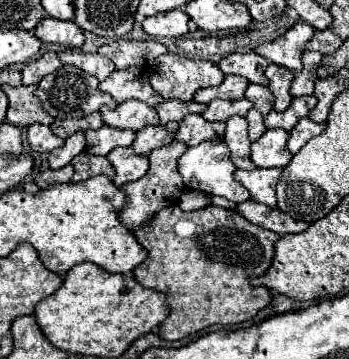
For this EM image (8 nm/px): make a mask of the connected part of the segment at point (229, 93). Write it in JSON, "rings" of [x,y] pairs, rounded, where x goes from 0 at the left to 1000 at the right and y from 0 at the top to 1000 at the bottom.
{"rings":[[[650,209],[639,220],[633,237],[622,242],[593,242],[593,248],[576,248],[559,259],[559,281],[564,287],[599,287],[610,276],[691,276],[702,248],[708,248],[713,226],[691,209]]]}

